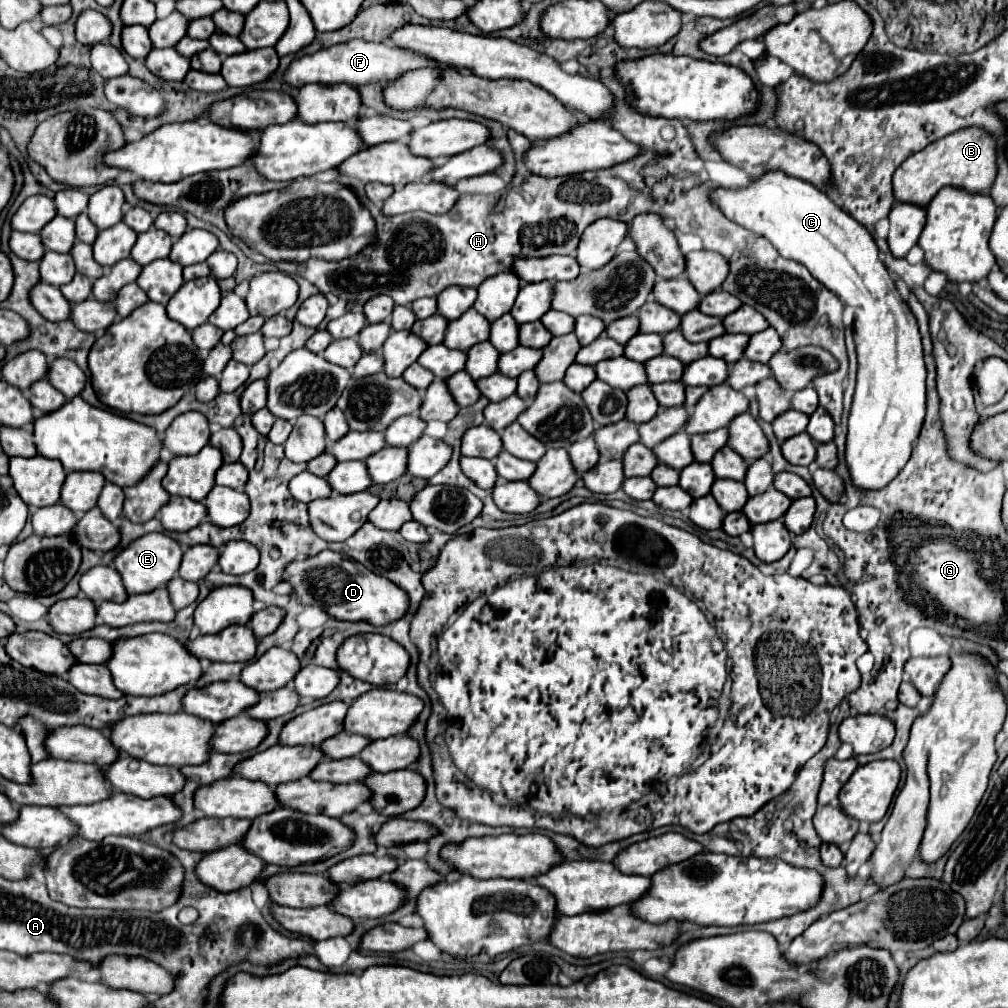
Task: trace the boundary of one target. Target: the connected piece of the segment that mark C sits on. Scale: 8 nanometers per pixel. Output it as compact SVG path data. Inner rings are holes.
M780 170L764 172L742 188L712 188L710 202L732 222L742 228L764 236L788 260L796 260L808 268L808 272L834 292L846 306L854 308L854 342L858 352L858 378L856 392L848 418L846 434L846 466L850 480L860 490L882 490L886 488L910 458L912 446L920 434L920 426L926 412L926 368L922 358L922 344L918 324L910 308L902 302L886 266L878 258L878 246L870 232L834 204L828 194L818 190L814 184L792 178Z

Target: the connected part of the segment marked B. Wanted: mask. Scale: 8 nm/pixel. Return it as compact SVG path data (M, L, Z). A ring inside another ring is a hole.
M966 128L954 132L934 144L928 144L924 150L912 154L902 166L896 168L892 176L892 190L896 202L916 204L926 208L930 200L944 186L960 188L966 192L986 192L994 182L996 172L996 144L982 128Z

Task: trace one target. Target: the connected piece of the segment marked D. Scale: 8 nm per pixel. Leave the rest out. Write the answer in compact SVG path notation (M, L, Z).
M322 550L316 556L304 560L292 560L286 570L286 582L292 584L294 596L304 606L320 606L334 620L366 620L372 626L382 626L392 620L398 620L408 610L408 596L388 578L382 578L356 560L350 560L344 554Z

